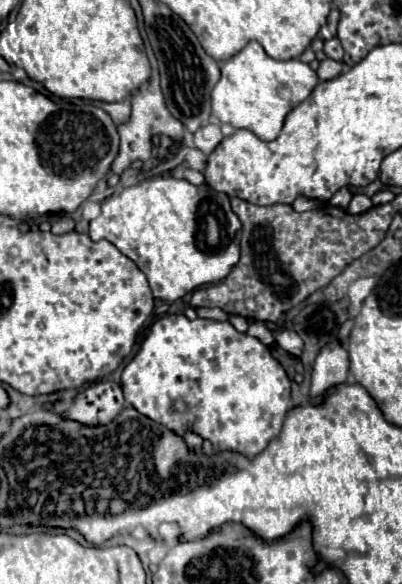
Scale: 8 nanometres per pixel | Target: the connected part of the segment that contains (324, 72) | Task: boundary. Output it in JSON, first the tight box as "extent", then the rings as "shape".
{"extent":[318,58,344,80],"shape":[[[326,58],[320,62],[320,68],[318,68],[318,78],[320,80],[328,80],[328,78],[336,78],[336,74],[342,74],[344,66],[342,62],[336,62],[332,58]]]}

